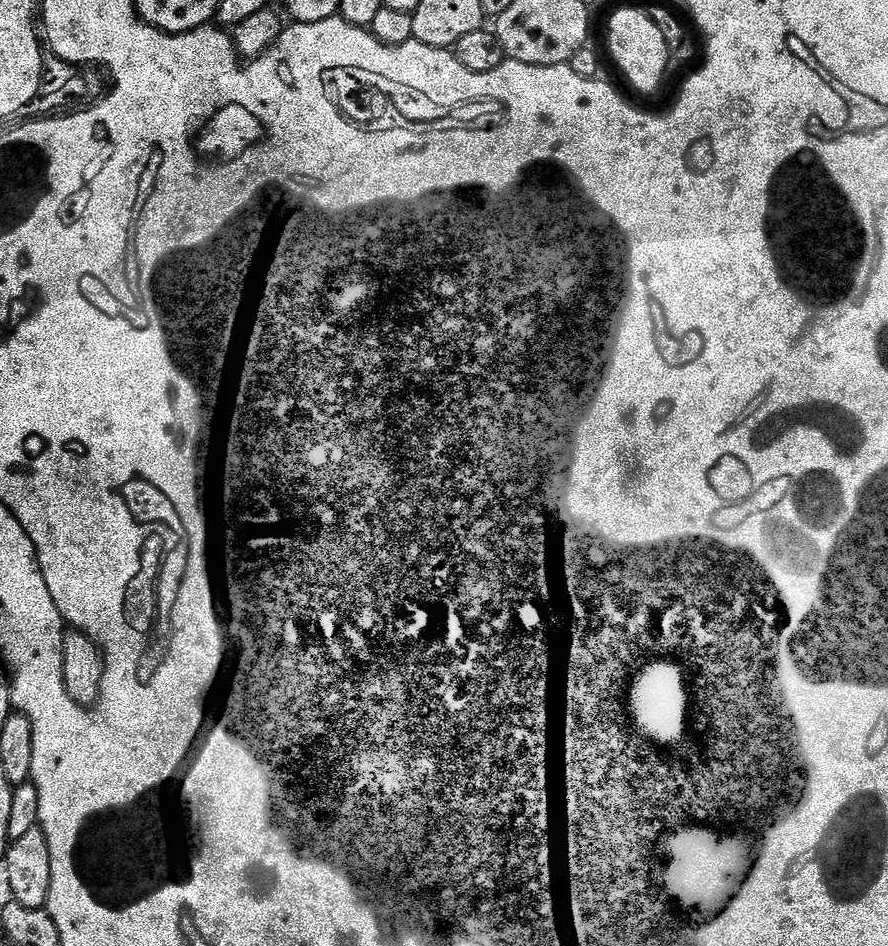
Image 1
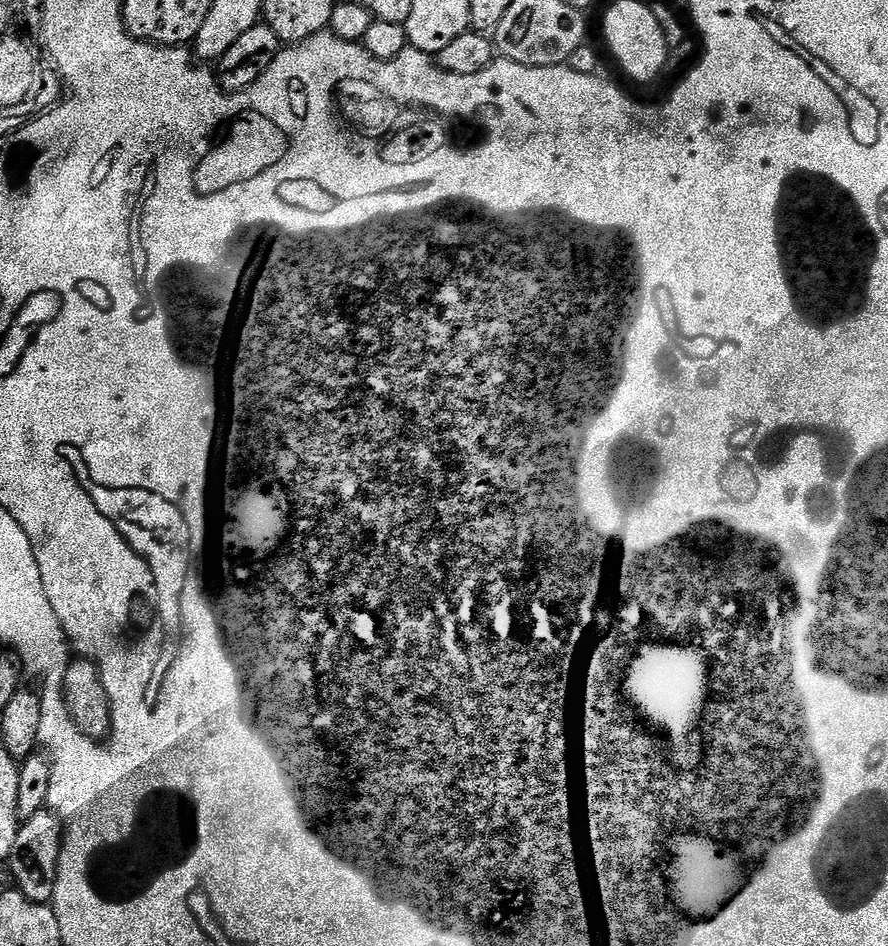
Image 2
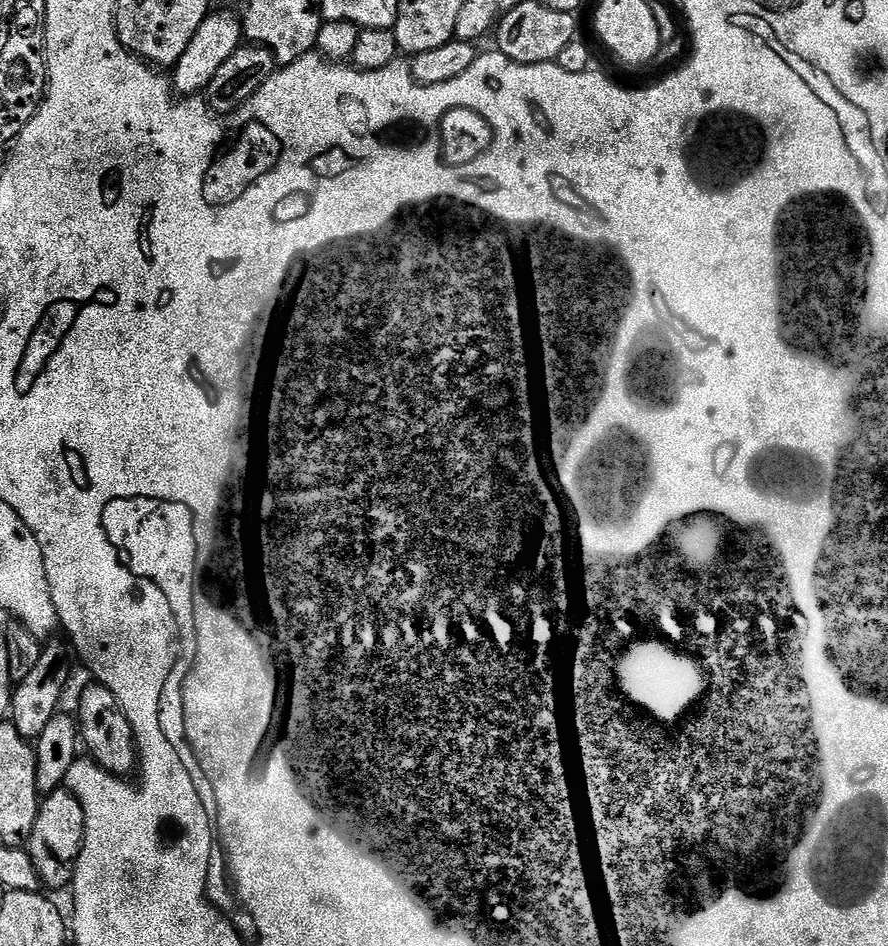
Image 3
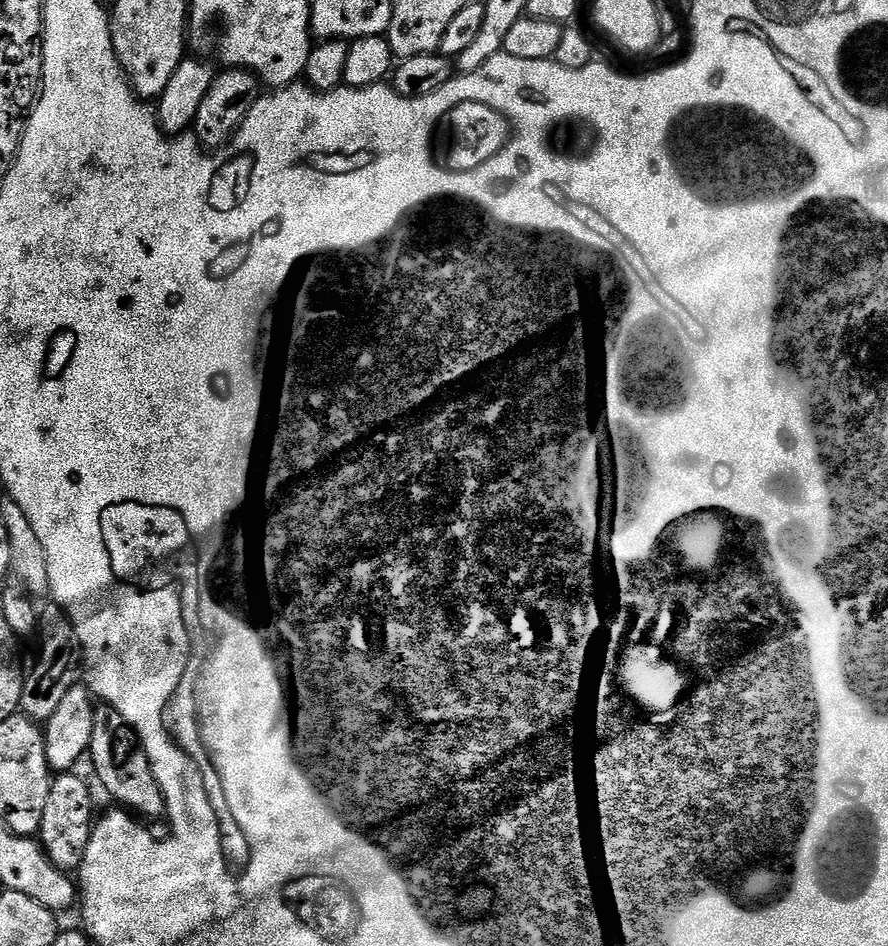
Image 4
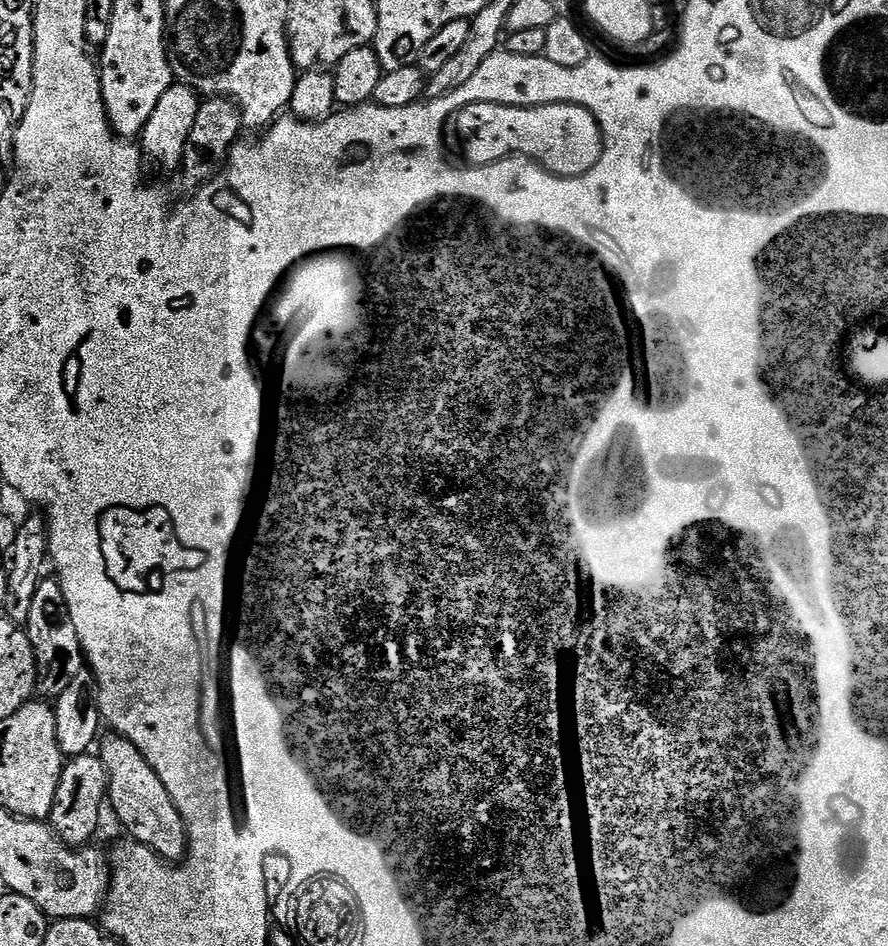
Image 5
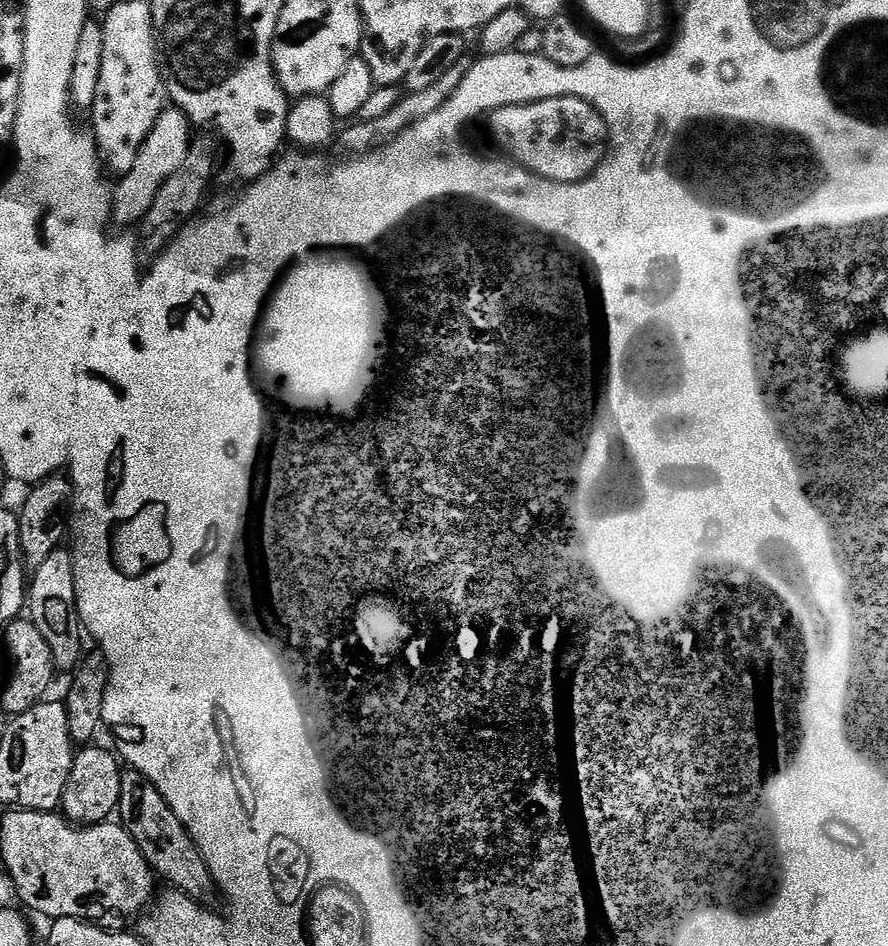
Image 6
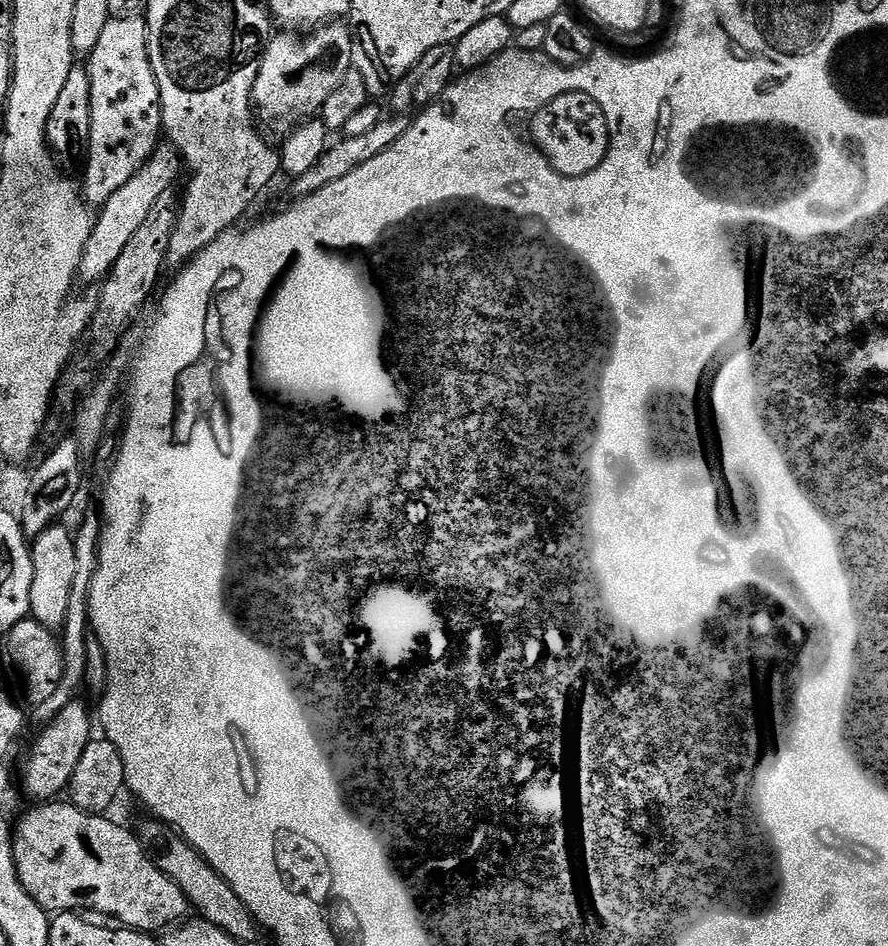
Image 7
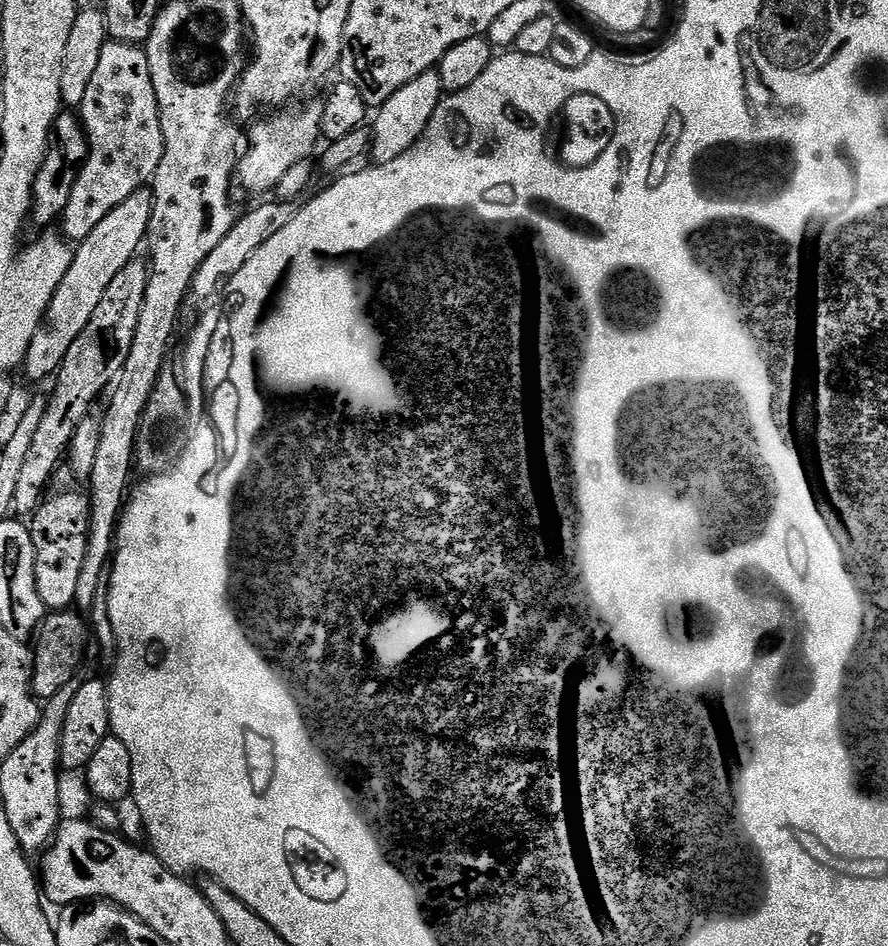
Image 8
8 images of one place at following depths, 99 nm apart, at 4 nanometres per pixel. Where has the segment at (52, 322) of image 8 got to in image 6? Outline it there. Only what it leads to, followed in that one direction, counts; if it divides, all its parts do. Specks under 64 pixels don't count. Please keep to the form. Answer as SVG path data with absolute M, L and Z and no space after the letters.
M175 106L165 107L164 113L154 122L154 130L150 130L150 138L142 142L142 150L138 150L138 158L134 158L134 166L122 177L119 177L112 194L112 220L120 224L139 225L144 215L154 206L154 198L158 198L158 190L166 186L166 182L178 166L186 162L186 154L194 139L194 126L188 121L188 115Z

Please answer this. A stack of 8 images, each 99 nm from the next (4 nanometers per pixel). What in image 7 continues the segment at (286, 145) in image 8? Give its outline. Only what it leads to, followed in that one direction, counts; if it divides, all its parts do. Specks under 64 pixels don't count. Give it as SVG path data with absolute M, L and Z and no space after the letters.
M329 22L320 27L311 29L305 40L299 40L299 35L284 34L288 36L273 35L268 41L268 48L264 52L264 59L260 61L260 73L255 80L252 91L253 109L257 121L265 128L270 128L281 136L294 132L301 124L307 123L319 115L321 108L330 94L338 88L342 78L352 68L352 33L349 25L344 22Z

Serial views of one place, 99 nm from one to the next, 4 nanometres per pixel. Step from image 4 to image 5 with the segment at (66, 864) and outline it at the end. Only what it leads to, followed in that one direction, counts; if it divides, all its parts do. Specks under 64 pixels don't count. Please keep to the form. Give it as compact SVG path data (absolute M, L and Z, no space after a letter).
M85 754L71 757L65 763L58 794L54 794L54 806L50 817L50 827L56 836L68 847L81 849L91 845L100 828L100 811L106 808L108 800L108 775L99 755Z

